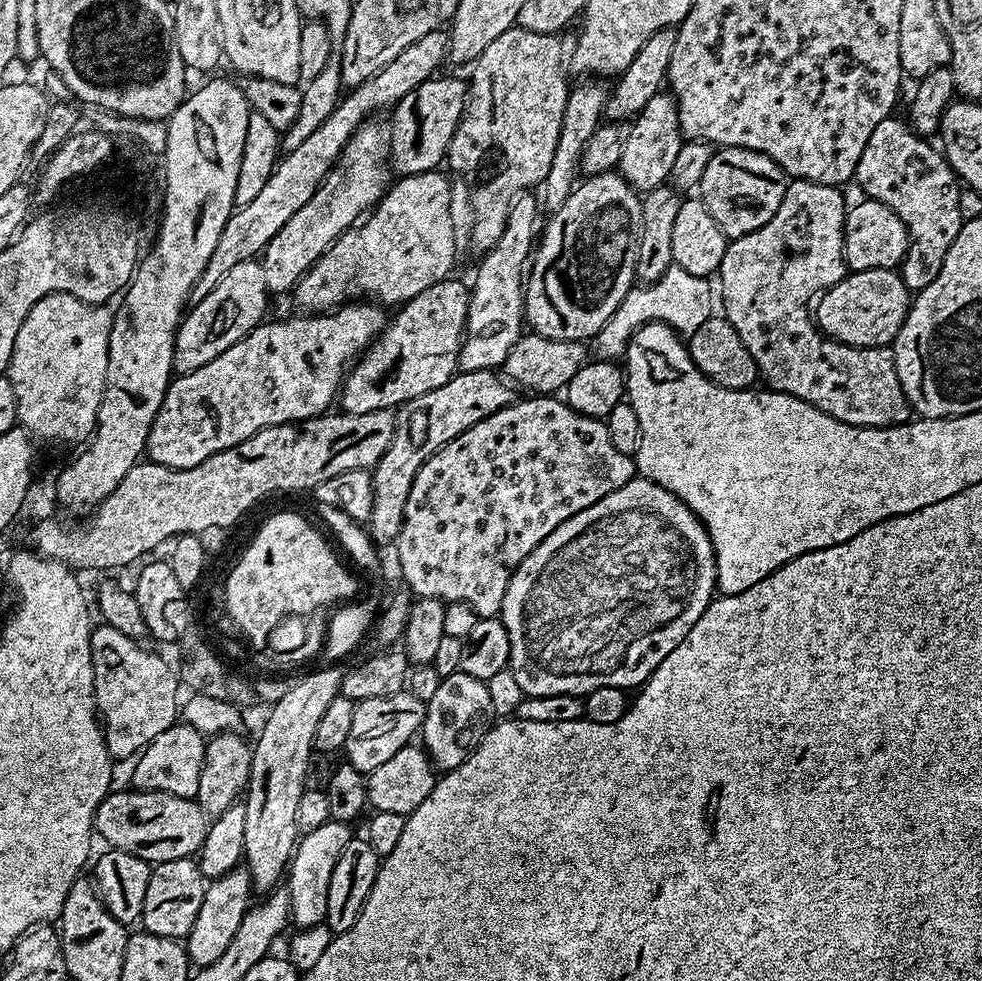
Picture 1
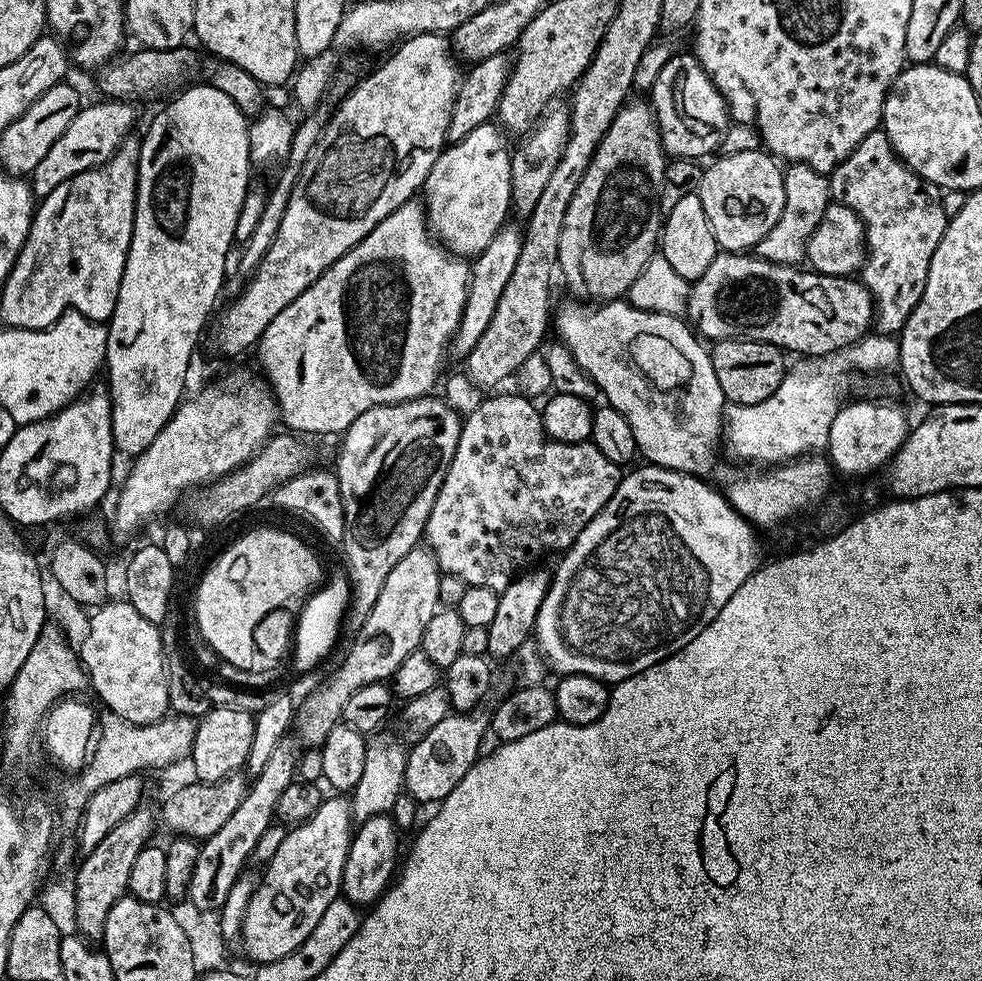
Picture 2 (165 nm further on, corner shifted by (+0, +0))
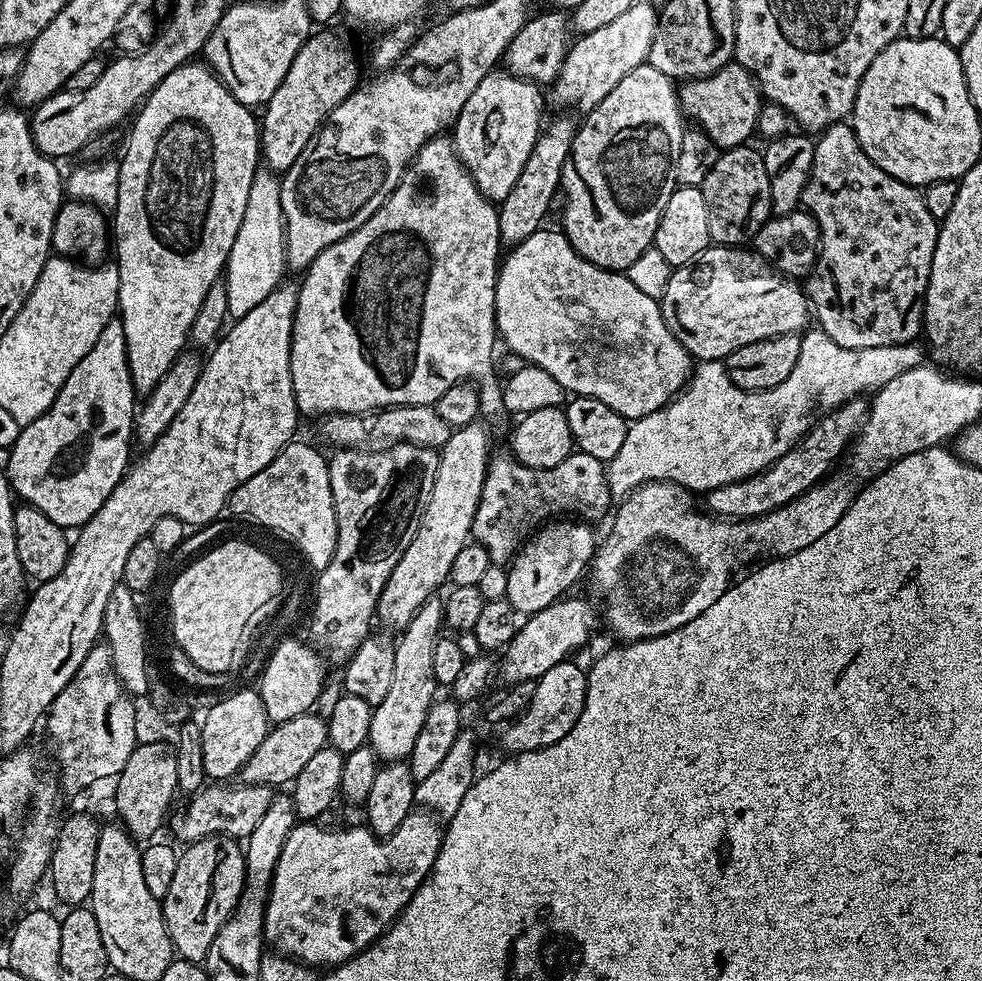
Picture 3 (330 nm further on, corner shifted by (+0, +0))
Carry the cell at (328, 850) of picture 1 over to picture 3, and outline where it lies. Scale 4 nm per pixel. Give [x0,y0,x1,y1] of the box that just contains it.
[368,598,444,761]

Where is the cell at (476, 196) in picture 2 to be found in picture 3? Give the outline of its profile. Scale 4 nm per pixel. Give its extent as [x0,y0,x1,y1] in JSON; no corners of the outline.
[450,70,546,200]

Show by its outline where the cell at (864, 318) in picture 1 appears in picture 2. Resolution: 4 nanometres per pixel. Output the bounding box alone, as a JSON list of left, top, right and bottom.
[686,251,874,357]

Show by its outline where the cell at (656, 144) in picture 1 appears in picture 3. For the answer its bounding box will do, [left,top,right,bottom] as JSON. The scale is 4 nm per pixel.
[678,62,762,150]

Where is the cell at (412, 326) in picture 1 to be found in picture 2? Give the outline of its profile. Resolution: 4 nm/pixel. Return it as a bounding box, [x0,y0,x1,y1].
[450,223,524,358]

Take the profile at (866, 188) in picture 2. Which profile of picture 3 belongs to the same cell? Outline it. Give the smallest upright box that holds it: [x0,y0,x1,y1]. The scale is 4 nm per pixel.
[802,123,940,350]

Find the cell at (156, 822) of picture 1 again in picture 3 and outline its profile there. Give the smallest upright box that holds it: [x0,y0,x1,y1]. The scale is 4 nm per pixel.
[238,711,328,785]

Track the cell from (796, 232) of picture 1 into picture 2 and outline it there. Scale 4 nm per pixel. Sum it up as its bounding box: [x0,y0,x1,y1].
[755,164,830,265]

